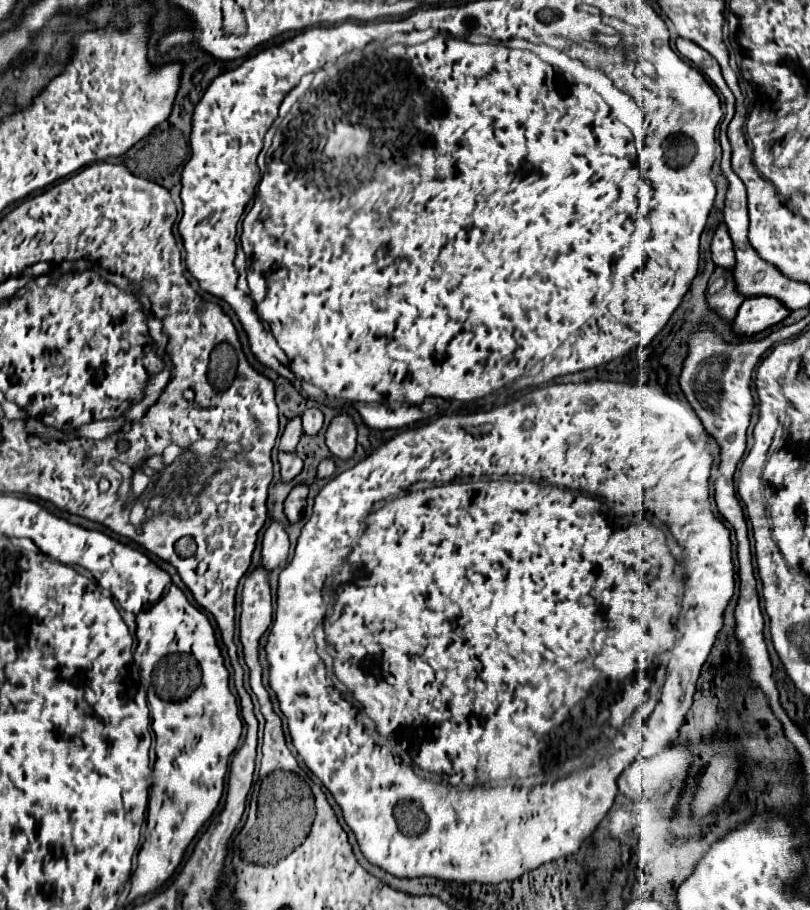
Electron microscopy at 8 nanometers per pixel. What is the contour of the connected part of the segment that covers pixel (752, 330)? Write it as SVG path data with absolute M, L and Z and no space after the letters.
M766 296L756 300L744 300L732 322L732 332L740 336L754 336L782 322L788 314L788 308L784 308L778 300Z

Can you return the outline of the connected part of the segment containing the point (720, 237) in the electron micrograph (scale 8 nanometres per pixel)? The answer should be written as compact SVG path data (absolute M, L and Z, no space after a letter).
M720 224L716 228L716 232L714 232L710 252L712 252L712 262L714 262L716 268L732 270L732 264L734 264L734 248L732 248L732 240L730 240L724 224Z

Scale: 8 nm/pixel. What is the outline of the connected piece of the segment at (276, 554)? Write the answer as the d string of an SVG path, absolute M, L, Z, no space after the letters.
M272 522L272 526L266 530L264 534L264 542L262 542L262 566L264 570L272 572L280 566L286 564L288 560L288 534L284 530L284 526L280 522Z

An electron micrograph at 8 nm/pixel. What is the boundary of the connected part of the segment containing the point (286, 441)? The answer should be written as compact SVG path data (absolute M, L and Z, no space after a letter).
M294 418L294 420L288 422L288 426L286 426L286 430L284 430L282 438L280 438L278 448L282 452L294 452L296 446L298 446L300 436L302 436L302 424L300 424L300 418Z

